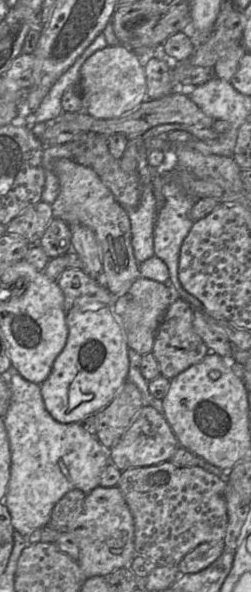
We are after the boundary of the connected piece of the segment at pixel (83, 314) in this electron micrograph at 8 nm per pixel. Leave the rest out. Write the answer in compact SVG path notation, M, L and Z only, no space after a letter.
M104 304L74 307L66 315L68 339L62 352L55 359L48 378L40 385L45 407L60 423L81 423L89 415L96 414L114 399L128 381L130 360L129 346L123 329L113 310Z

